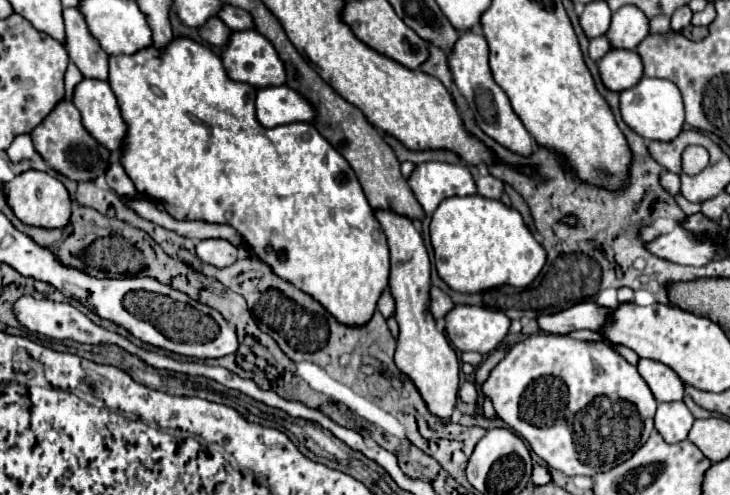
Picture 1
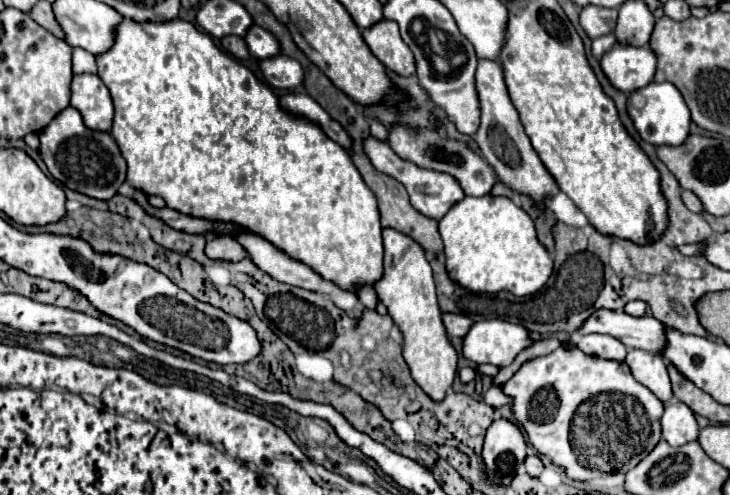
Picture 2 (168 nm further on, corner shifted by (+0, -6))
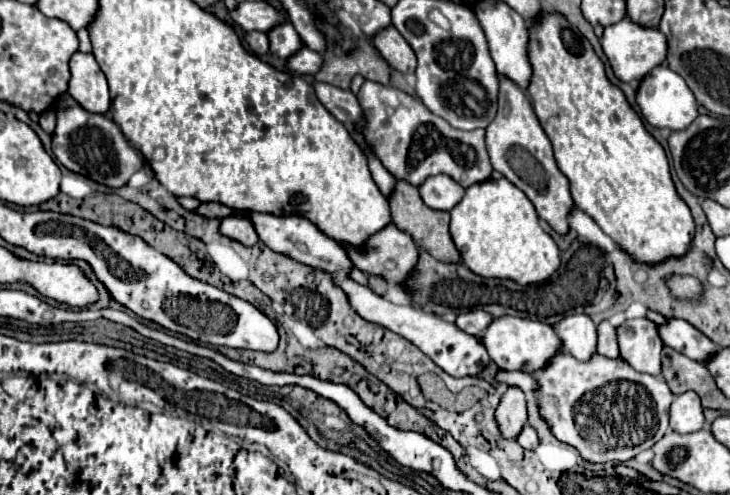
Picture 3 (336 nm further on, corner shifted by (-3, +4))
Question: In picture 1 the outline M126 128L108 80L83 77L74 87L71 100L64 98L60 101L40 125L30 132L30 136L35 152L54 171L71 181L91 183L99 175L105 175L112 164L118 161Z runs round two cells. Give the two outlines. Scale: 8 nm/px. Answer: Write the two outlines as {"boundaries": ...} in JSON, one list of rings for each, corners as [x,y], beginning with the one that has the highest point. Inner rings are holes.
{"boundaries":[[[[83,77],[74,87],[71,101],[79,109],[82,123],[92,137],[118,155],[127,125],[108,80]]],[[[67,98],[52,109],[40,125],[30,132],[30,136],[35,152],[39,153],[54,171],[78,183],[94,182],[96,177],[105,175],[112,164],[118,161],[117,154],[92,137],[82,123],[79,109]]]]}

